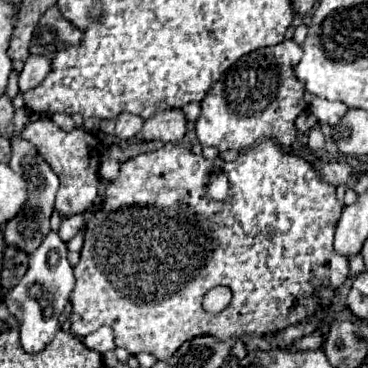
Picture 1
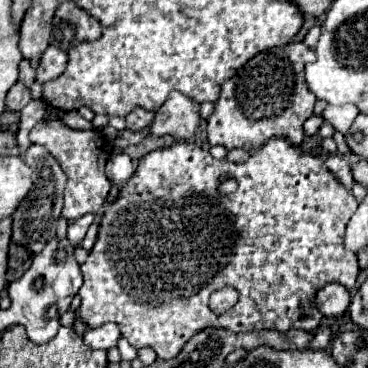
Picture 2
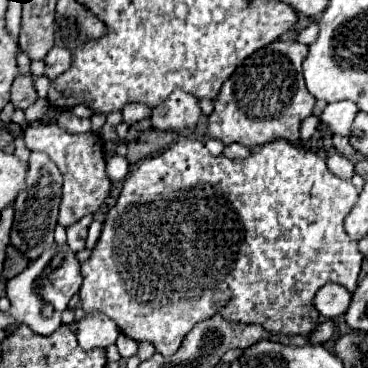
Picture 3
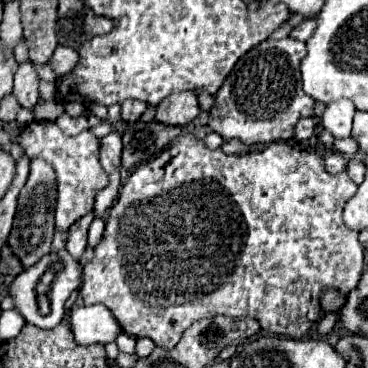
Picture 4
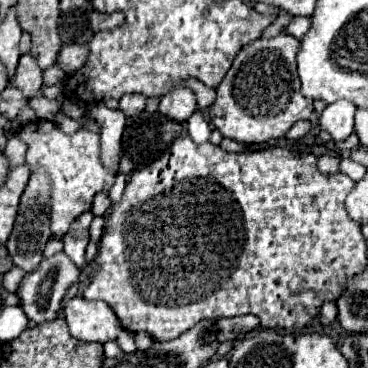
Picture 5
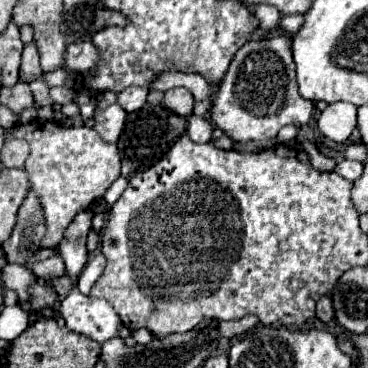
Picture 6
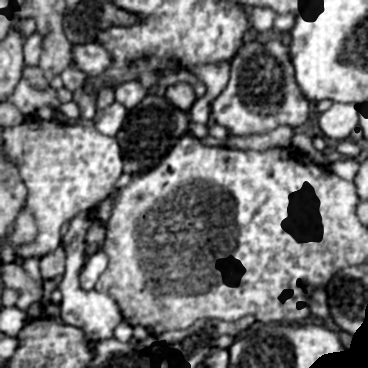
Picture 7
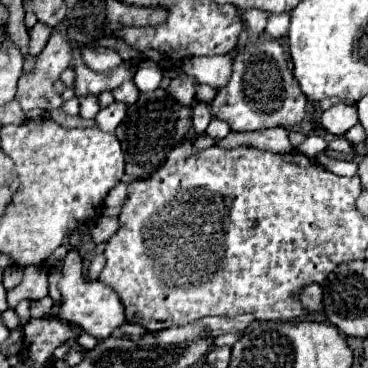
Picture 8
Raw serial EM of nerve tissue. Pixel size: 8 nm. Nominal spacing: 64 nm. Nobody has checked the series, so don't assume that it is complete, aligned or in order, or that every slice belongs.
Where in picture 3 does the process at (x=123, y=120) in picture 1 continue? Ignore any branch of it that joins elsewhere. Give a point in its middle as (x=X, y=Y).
(x=133, y=113)

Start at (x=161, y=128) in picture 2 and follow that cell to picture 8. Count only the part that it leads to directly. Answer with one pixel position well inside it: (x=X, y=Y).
(x=184, y=88)

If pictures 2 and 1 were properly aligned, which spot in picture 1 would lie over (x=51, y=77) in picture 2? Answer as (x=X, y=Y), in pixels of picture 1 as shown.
(x=37, y=81)

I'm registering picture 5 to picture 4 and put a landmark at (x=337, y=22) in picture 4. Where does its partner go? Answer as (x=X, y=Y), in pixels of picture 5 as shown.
(x=337, y=22)

